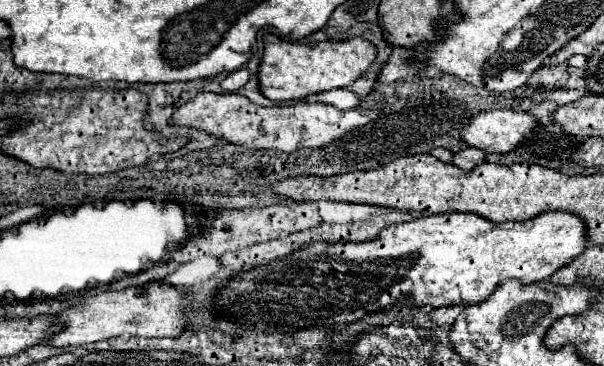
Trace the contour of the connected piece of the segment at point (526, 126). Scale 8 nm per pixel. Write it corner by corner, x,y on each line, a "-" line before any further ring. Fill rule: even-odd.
481,111
471,117
459,139
485,153
507,153
533,131
537,121
525,111

